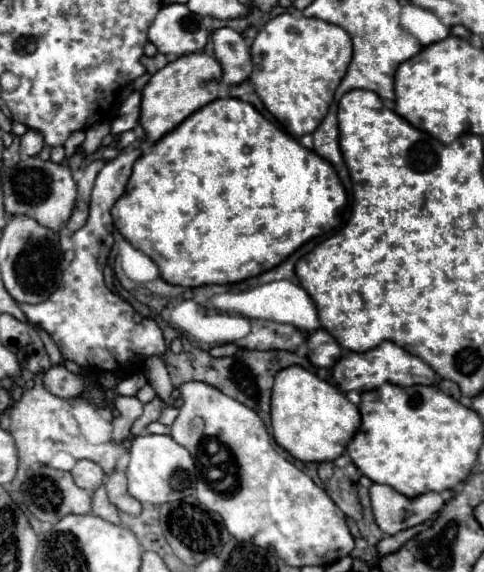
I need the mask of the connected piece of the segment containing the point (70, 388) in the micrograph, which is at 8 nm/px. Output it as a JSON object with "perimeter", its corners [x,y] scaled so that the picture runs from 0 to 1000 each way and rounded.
{"perimeter":[[[107,638],[99,649],[91,649],[87,670],[107,691],[128,698],[149,698],[178,684],[174,666],[161,656],[145,652],[132,638]]]}

